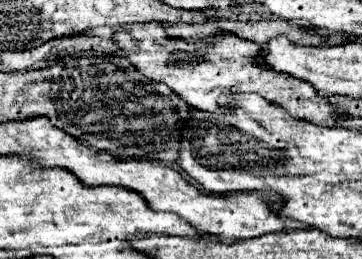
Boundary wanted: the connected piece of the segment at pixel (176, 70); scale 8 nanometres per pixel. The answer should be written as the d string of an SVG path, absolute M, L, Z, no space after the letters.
M124 25L118 27L114 31L114 43L118 45L118 49L124 51L124 55L128 57L128 61L140 69L140 73L144 73L144 77L148 77L150 81L156 83L166 83L170 89L174 89L174 93L178 97L182 97L184 101L188 101L190 107L198 109L198 111L208 111L208 113L220 113L220 105L216 103L220 93L258 93L262 95L266 101L272 101L276 105L282 105L292 117L300 119L300 121L308 121L314 125L324 125L324 127L334 127L342 117L346 115L338 115L334 111L330 111L328 99L320 97L316 93L316 89L312 85L308 85L306 81L300 81L288 73L276 73L274 69L264 69L258 67L254 63L256 53L260 51L260 45L252 43L252 41L240 41L240 37L232 35L232 33L218 33L214 37L202 39L202 41L184 41L184 39L172 39L166 37L164 27L162 25Z

